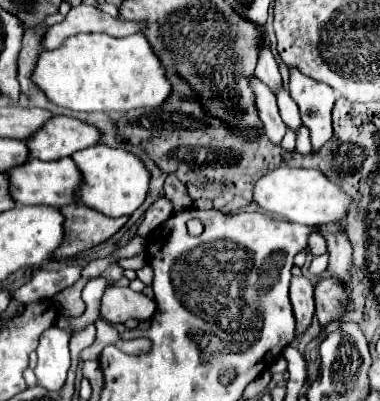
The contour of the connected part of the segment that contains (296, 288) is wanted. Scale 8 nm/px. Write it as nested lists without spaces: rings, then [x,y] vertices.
[[[294,275],[290,283],[290,301],[296,317],[296,333],[302,333],[314,315],[314,285],[306,275]]]

